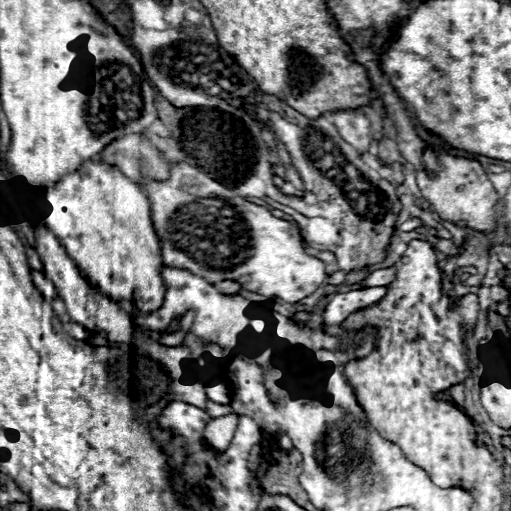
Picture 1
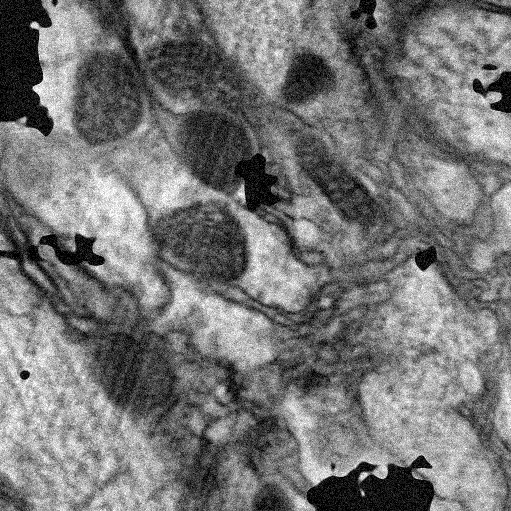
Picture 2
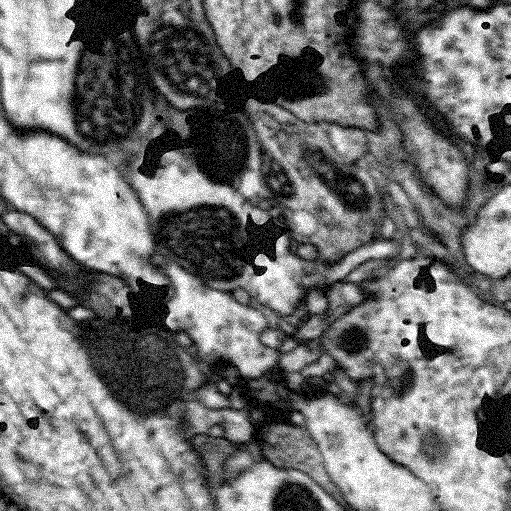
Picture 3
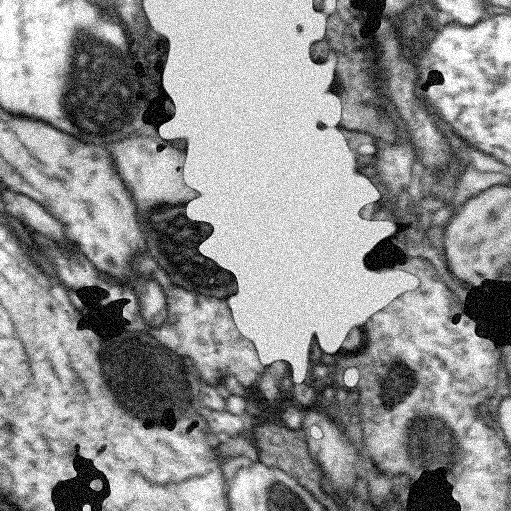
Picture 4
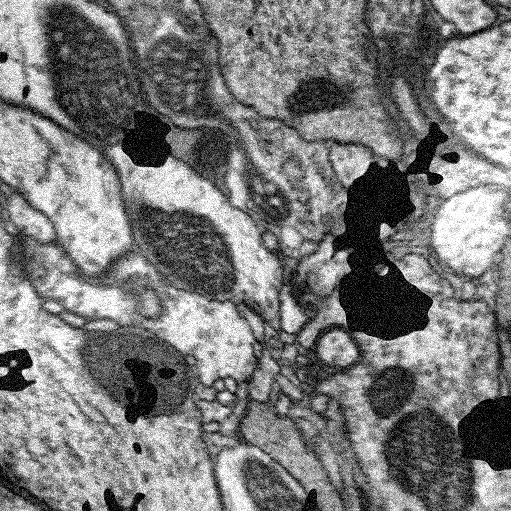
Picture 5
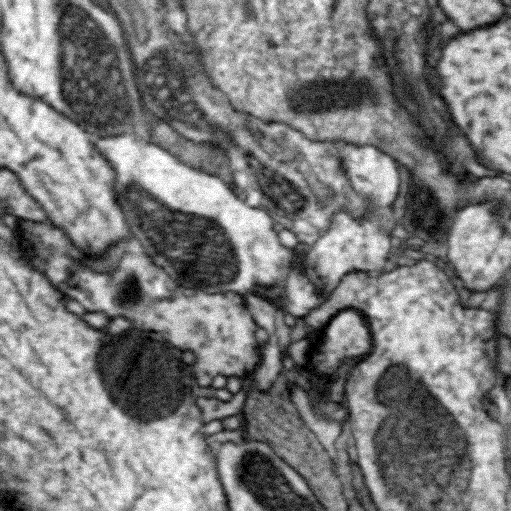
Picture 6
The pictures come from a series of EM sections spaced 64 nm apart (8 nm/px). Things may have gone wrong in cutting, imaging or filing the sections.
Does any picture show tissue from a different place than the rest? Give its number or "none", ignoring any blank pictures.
none

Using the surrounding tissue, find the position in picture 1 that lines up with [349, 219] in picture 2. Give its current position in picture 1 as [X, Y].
[361, 216]

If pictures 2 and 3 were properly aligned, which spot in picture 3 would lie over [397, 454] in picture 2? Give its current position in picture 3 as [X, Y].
[407, 457]

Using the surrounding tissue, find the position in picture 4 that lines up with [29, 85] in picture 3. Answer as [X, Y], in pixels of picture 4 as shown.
[23, 91]

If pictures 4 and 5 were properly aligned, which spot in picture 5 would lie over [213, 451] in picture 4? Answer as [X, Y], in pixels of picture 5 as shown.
[199, 443]

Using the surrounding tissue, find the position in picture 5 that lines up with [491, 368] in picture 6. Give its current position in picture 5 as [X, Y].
[492, 370]

